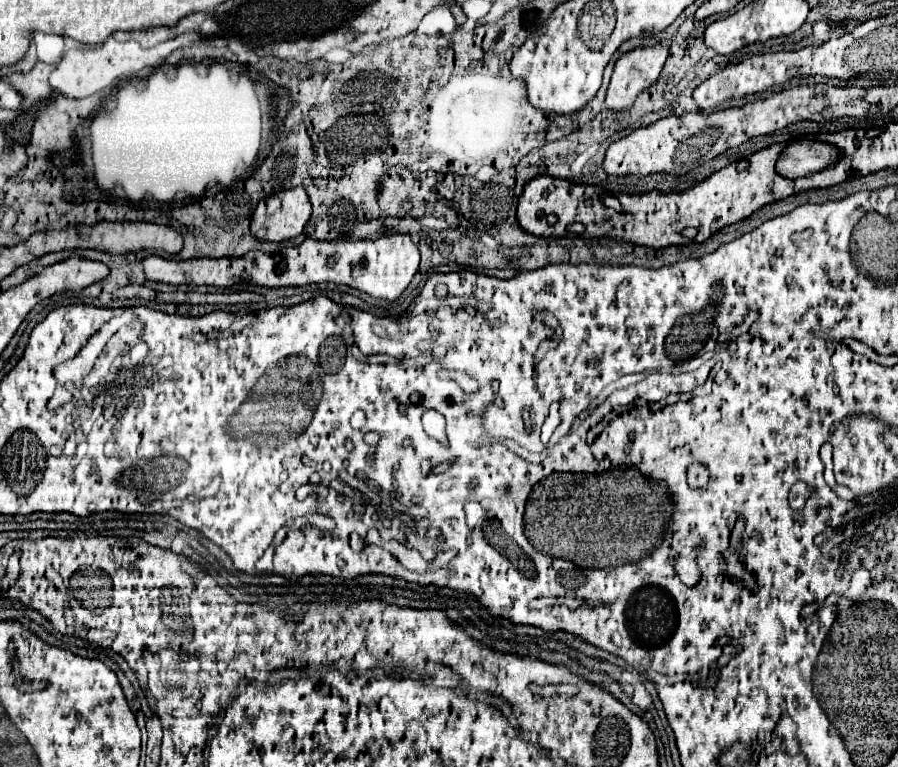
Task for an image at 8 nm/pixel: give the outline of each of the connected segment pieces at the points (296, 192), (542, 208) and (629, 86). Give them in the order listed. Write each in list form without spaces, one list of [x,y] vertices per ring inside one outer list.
[[[294,187],[288,191],[280,191],[278,197],[282,207],[272,217],[266,217],[264,201],[258,203],[250,227],[252,235],[260,227],[266,227],[268,231],[266,241],[288,241],[288,239],[296,239],[302,233],[312,213],[312,205],[306,191],[302,187]]]
[[[778,143],[778,145],[766,147],[758,153],[752,153],[752,157],[748,157],[748,161],[750,161],[748,171],[738,171],[734,165],[728,165],[728,167],[712,173],[706,181],[696,183],[688,191],[646,193],[640,197],[638,215],[636,213],[614,213],[612,209],[600,205],[600,193],[598,193],[598,187],[594,187],[594,185],[576,185],[576,183],[552,179],[546,175],[536,177],[524,187],[524,193],[520,195],[520,201],[518,201],[516,217],[518,217],[520,227],[526,233],[532,233],[538,237],[562,237],[568,223],[584,223],[584,227],[586,227],[584,237],[590,237],[590,239],[614,237],[620,241],[628,241],[632,245],[662,249],[662,247],[688,243],[686,239],[680,237],[680,231],[684,227],[696,229],[696,237],[692,239],[692,243],[702,243],[708,237],[712,237],[716,231],[720,231],[722,227],[750,217],[754,211],[758,211],[760,207],[764,207],[768,203],[786,199],[792,193],[838,185],[850,177],[850,171],[854,173],[852,159],[848,157],[848,151],[844,151],[844,157],[840,163],[836,163],[820,173],[814,173],[814,175],[808,175],[802,179],[786,179],[774,171],[778,153],[782,153],[784,147],[786,147],[786,143]]]
[[[666,45],[638,47],[616,61],[612,81],[606,95],[606,109],[626,111],[634,105],[636,97],[652,87],[668,57]]]

